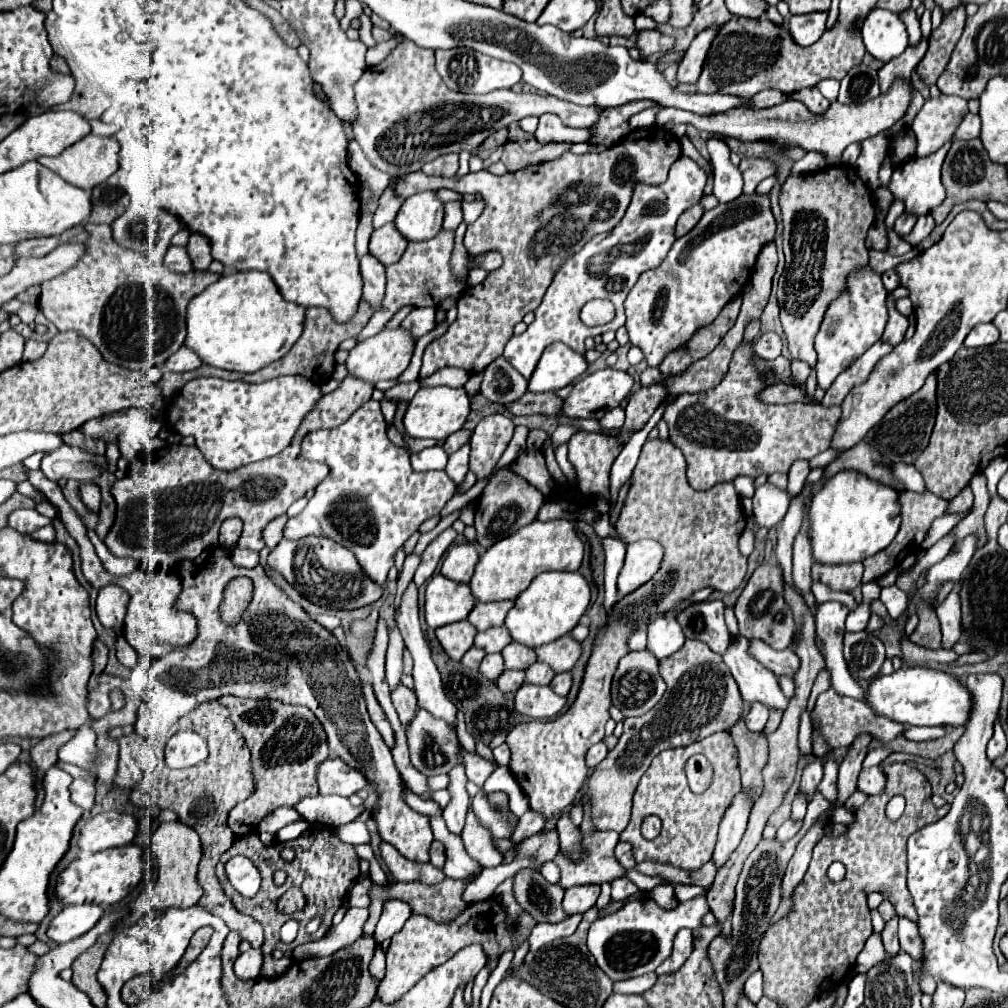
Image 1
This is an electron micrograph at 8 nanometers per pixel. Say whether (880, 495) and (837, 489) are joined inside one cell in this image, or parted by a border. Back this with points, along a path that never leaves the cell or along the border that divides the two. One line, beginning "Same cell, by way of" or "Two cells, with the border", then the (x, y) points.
Same cell, by way of (877, 502), (852, 510)

